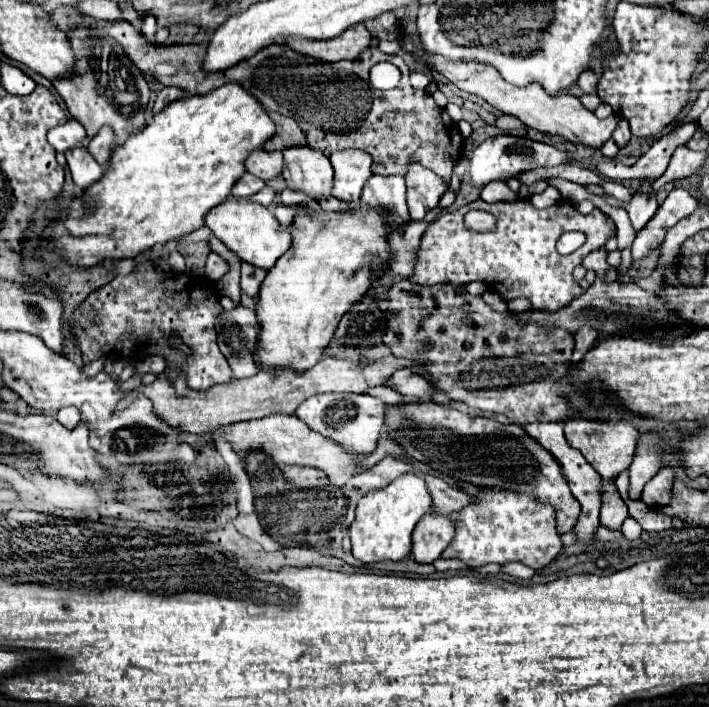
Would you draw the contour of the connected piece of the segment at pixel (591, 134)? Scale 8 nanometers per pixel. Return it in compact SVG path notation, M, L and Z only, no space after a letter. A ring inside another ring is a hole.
M427 58L427 62L437 72L441 72L449 82L453 82L457 88L471 92L475 96L481 96L483 100L493 104L503 114L517 116L529 128L561 136L573 144L583 144L583 146L599 150L611 138L611 132L615 130L617 120L619 120L617 116L609 116L605 120L599 120L591 110L587 110L581 104L581 100L577 96L567 94L567 92L557 94L557 96L549 96L549 94L545 94L545 90L541 86L535 86L535 84L525 86L525 88L513 86L513 84L505 82L493 66L481 64L481 62L447 62L445 58L435 58L435 60Z

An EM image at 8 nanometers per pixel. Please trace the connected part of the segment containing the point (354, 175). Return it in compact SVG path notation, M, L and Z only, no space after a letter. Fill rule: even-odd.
M349 148L339 150L329 156L333 170L335 170L335 184L333 184L333 196L337 200L343 200L351 206L359 204L361 188L365 182L373 176L371 164L373 158L365 150Z

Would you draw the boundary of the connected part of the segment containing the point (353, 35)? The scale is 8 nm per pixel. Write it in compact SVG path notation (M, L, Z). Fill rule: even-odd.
M355 24L347 28L343 34L331 40L305 40L305 38L289 38L287 44L307 56L319 58L323 62L339 62L339 60L355 60L363 50L371 48L371 34L363 24Z

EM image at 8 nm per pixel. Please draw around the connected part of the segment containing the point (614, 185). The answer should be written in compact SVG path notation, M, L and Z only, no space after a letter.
M605 180L603 184L601 184L603 188L605 188L605 192L607 194L611 194L611 196L615 196L617 200L621 200L621 202L629 202L631 198L633 198L633 194L623 186L623 184L619 184L619 182L613 182L613 180Z

